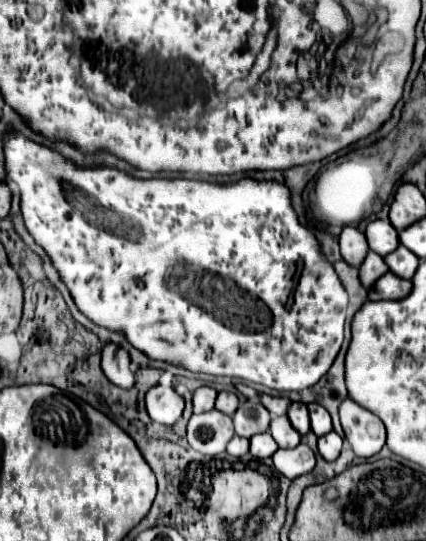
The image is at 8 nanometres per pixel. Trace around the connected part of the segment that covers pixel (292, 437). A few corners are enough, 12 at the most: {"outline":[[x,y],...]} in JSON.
{"outline":[[275,417],[269,433],[279,447],[297,447],[301,435],[289,419]]}

